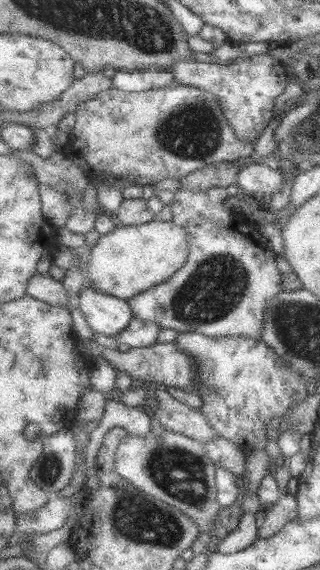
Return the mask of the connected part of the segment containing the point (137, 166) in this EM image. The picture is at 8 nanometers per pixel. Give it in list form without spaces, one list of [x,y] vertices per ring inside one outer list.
[[[173,83],[161,89],[128,92],[117,88],[100,93],[83,102],[75,112],[73,141],[67,143],[73,149],[65,149],[65,155],[73,159],[89,181],[110,183],[123,190],[129,185],[159,183],[168,177],[180,180],[191,172],[211,165],[251,156],[253,143],[241,141],[230,125],[218,95],[201,88]]]

